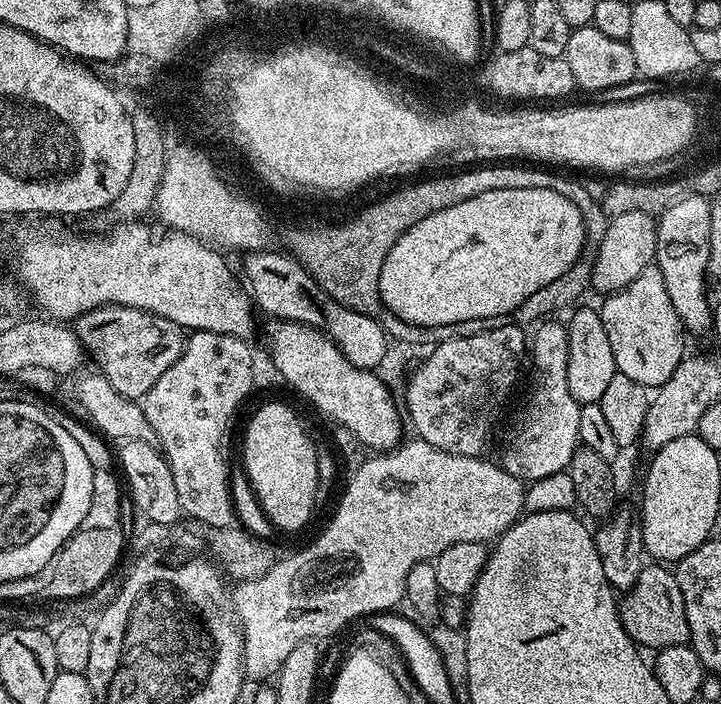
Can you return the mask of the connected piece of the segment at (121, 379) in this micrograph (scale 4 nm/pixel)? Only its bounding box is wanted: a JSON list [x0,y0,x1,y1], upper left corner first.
[74,304,186,401]

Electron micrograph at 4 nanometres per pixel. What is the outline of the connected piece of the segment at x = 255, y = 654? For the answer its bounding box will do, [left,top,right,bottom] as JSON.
[231,438,525,682]

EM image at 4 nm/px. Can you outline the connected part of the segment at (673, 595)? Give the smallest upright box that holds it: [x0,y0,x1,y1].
[619,562,690,650]

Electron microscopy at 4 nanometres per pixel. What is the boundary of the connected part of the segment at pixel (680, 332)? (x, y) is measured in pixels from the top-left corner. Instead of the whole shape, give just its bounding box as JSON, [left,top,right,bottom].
[598,263,686,390]

